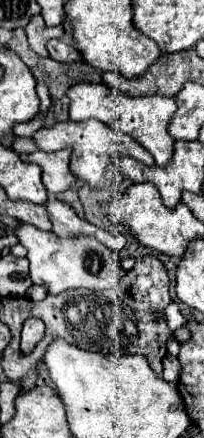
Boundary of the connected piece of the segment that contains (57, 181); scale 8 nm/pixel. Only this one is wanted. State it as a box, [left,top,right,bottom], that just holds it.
[21,149,77,193]

